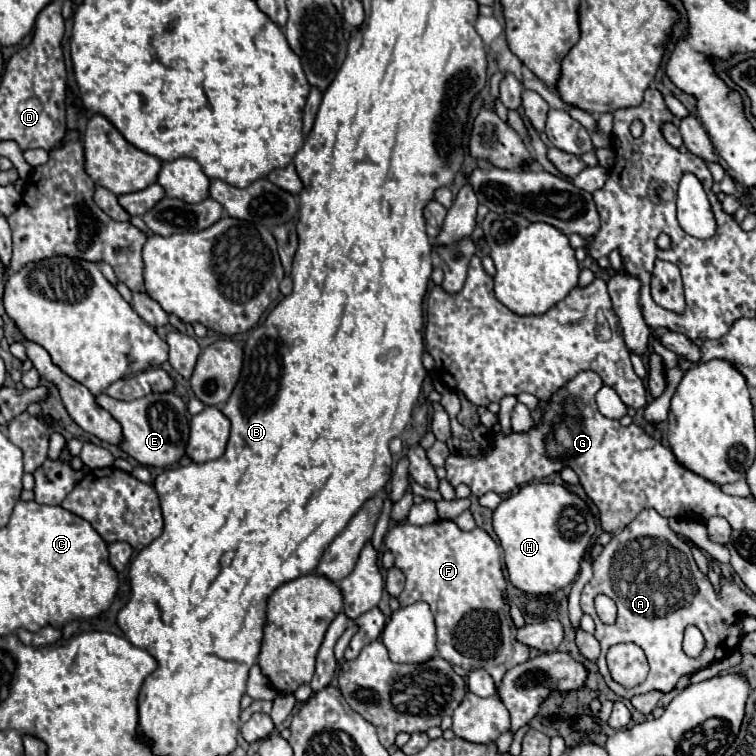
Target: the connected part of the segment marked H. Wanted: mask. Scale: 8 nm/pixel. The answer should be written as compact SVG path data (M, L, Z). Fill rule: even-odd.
M529 483L499 503L493 511L493 529L503 547L509 581L523 593L549 595L575 581L579 561L597 527L585 501L567 487Z

